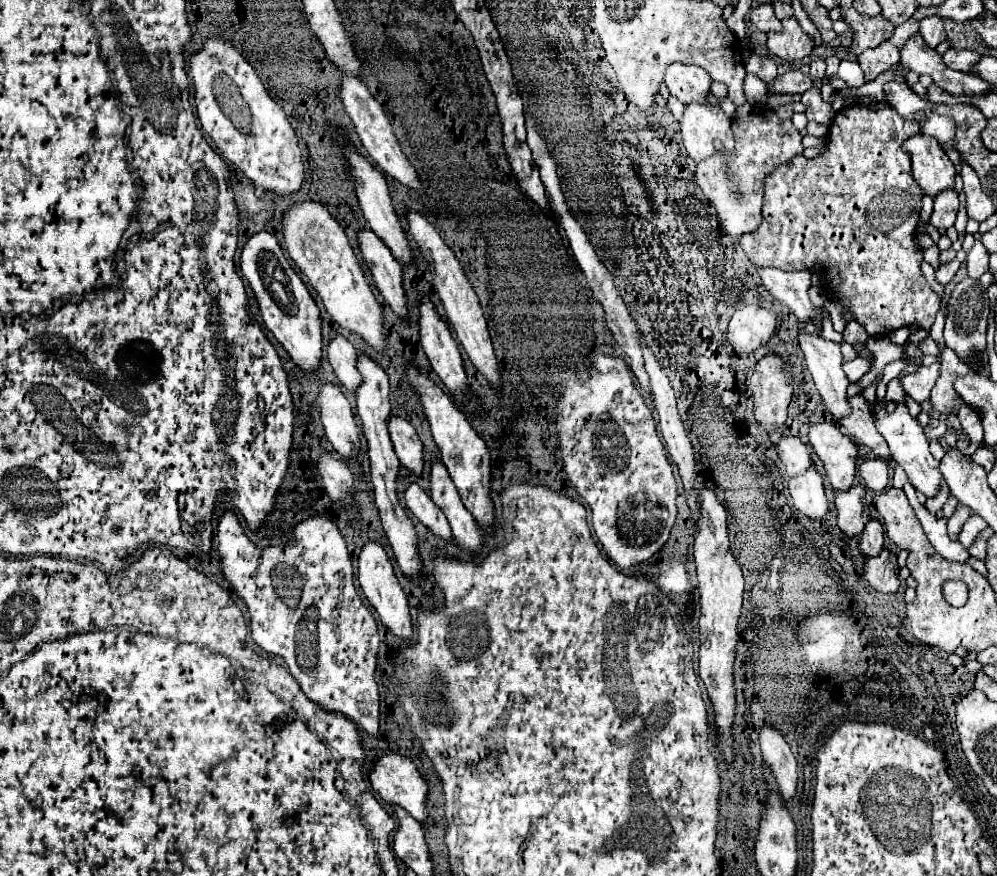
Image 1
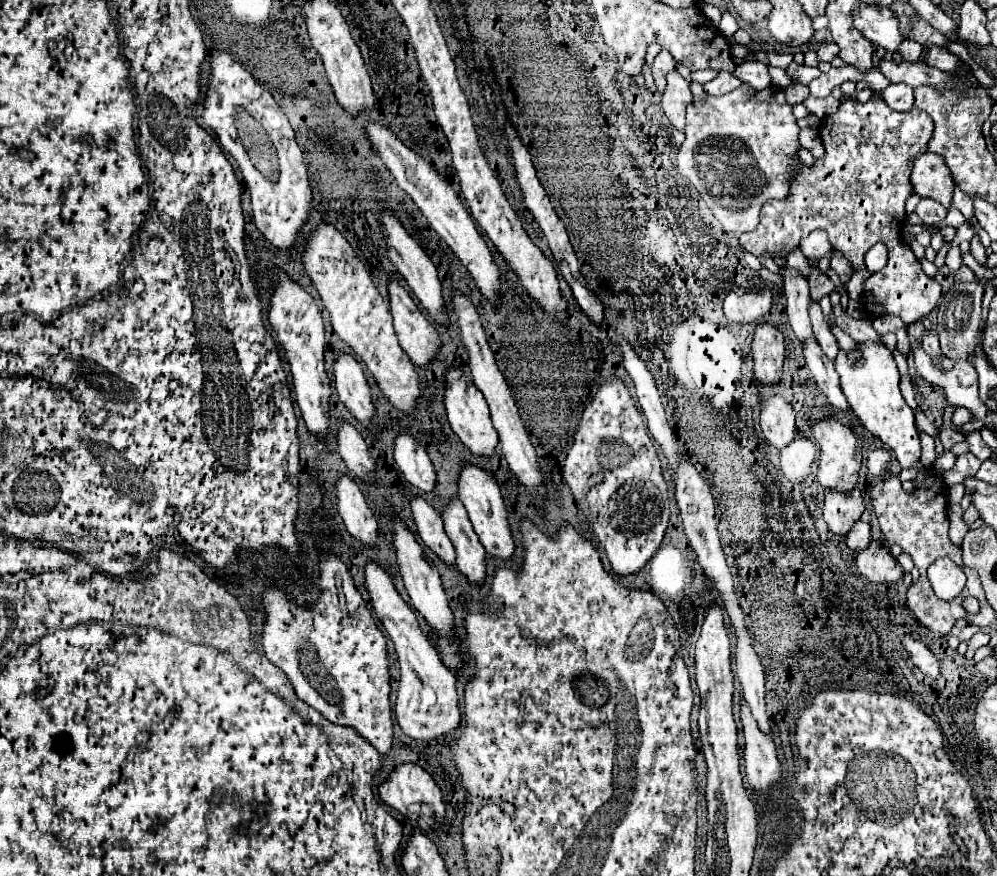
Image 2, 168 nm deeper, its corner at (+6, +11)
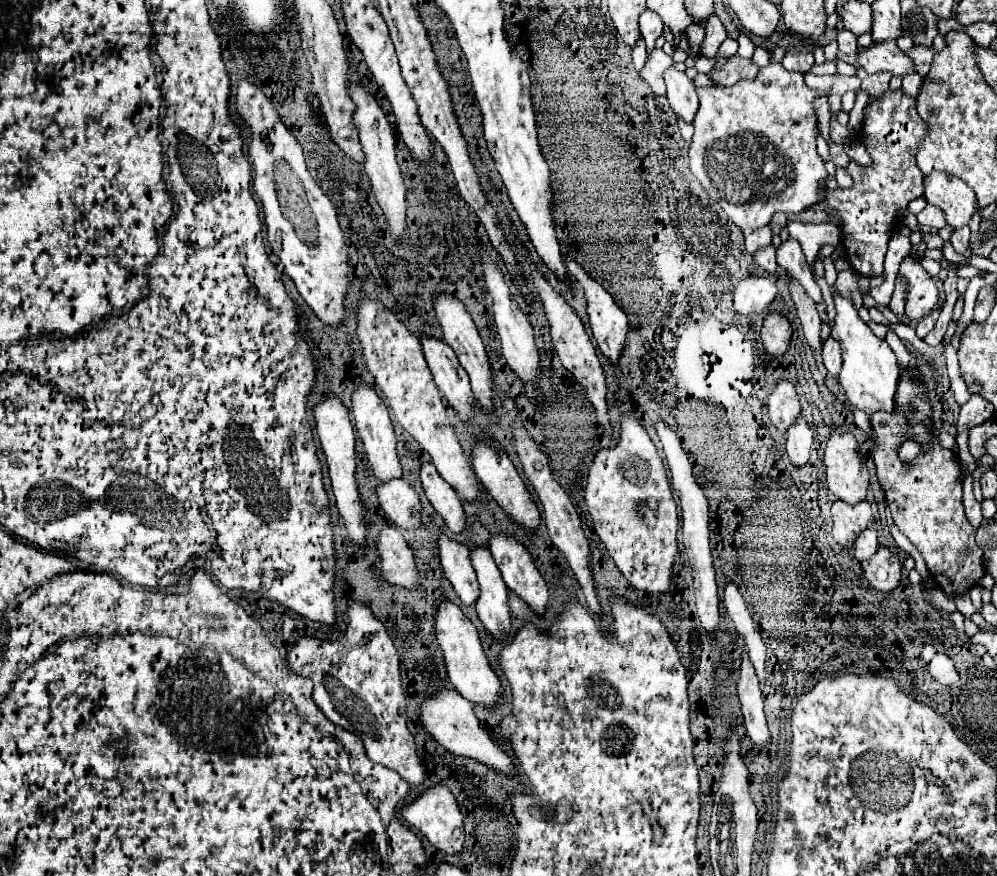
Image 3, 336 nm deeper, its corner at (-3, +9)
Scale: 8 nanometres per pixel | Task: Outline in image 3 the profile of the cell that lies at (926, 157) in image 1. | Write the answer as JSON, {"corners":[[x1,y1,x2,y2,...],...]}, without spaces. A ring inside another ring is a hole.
{"corners":[[935,172,925,178,925,198,931,206,943,210,945,220,953,228,961,228,979,210,975,192,959,178,943,172]]}

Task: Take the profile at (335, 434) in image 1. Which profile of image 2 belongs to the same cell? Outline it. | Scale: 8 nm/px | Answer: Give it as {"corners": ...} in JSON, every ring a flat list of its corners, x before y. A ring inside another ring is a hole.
{"corners":[[338,420,336,428,336,442,338,442,338,454,348,466,352,474,356,474,362,480,370,478,370,472,374,470,376,462,368,454,368,446,360,432,346,420]]}

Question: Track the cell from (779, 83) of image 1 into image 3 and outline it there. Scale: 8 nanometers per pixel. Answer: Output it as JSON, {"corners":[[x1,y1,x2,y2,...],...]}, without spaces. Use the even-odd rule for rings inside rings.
{"corners":[[735,54,735,56,729,56,719,70,711,70,709,80,713,82,713,86,731,86,739,78,755,78,757,72,759,72,759,66,755,66,753,62,749,62,745,68,739,68,739,56]]}

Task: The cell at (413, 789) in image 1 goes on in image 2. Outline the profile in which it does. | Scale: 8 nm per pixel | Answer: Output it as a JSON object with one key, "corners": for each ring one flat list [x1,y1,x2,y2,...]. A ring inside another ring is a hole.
{"corners":[[406,762,406,764,394,766,394,770,388,774,388,778,380,784,378,792,380,792,380,798,384,800,384,804,398,810,402,816,410,818,424,832,430,830,438,820,444,818,444,802,442,802,440,788,432,780,432,776,418,764]]}

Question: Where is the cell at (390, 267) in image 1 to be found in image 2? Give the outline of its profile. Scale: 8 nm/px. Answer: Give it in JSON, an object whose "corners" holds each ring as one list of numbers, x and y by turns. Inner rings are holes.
{"corners":[[388,274,386,288,388,288,390,312,394,316,394,330,402,350,406,350,406,354,414,364,418,366,428,364,440,348,438,334,426,322,412,296,398,282,394,274]]}

